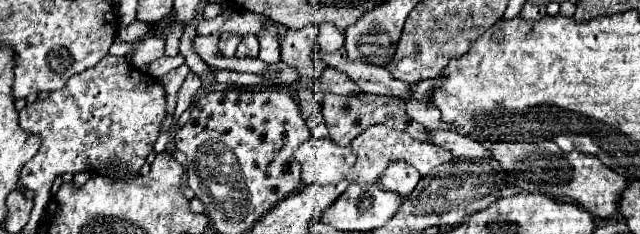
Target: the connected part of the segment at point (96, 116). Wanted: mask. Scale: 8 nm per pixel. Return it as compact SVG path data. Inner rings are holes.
M106 55L100 63L96 63L96 67L90 67L88 71L82 71L80 75L72 75L64 89L50 93L50 97L44 101L30 103L20 111L20 125L26 131L38 133L42 137L42 147L24 165L20 173L20 183L26 189L32 189L36 193L34 197L36 207L44 209L50 199L50 187L56 175L80 173L90 169L96 169L100 173L110 161L116 159L116 161L122 161L120 165L116 165L116 175L120 171L128 171L128 177L134 177L144 165L146 157L152 153L154 143L160 135L160 123L164 121L166 115L168 113L166 113L164 87L156 79L152 79L148 73L128 65L124 57Z

